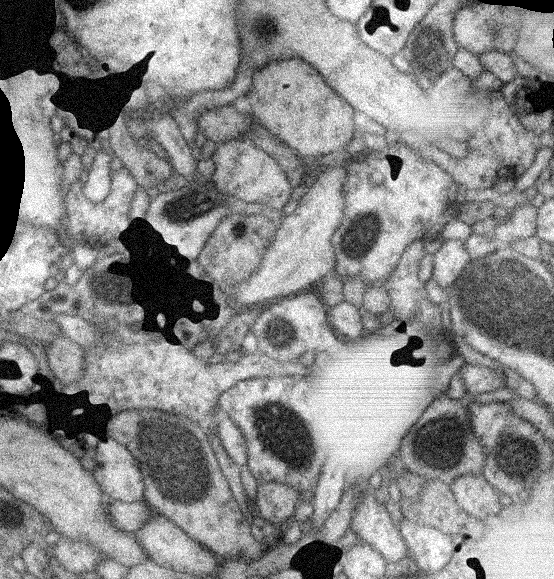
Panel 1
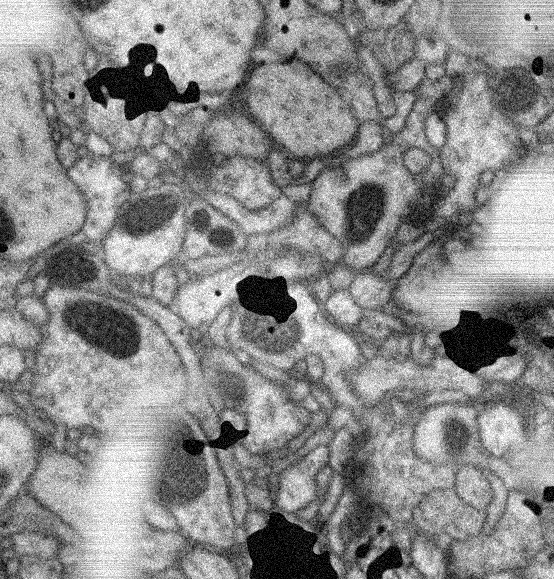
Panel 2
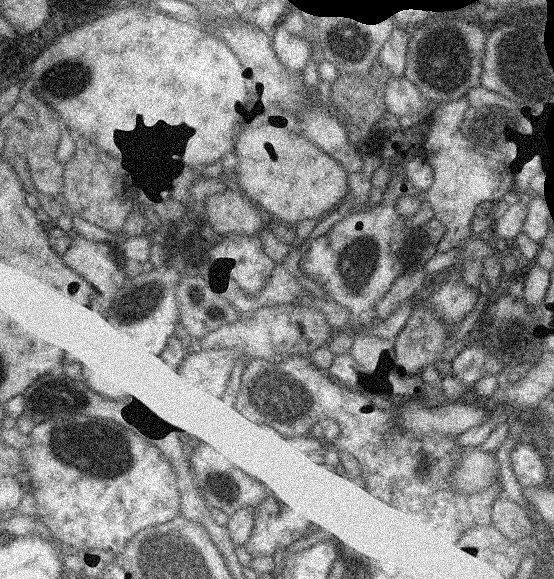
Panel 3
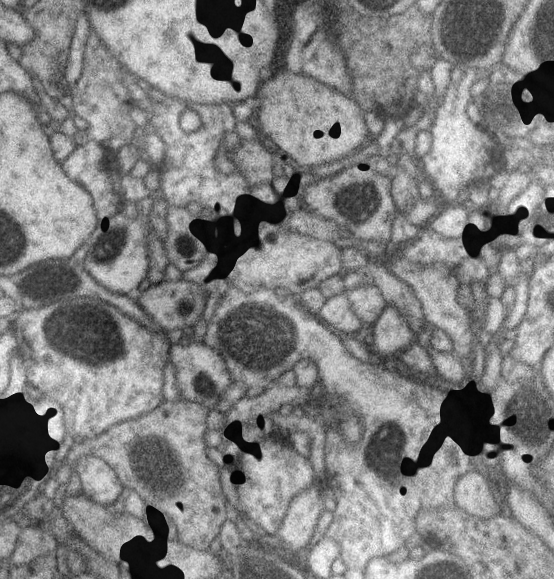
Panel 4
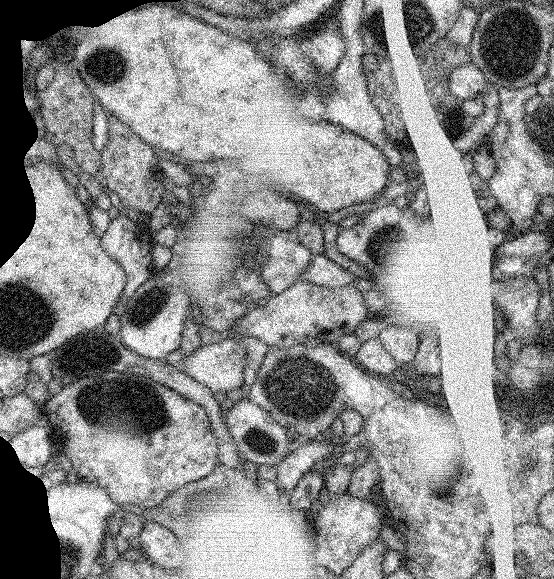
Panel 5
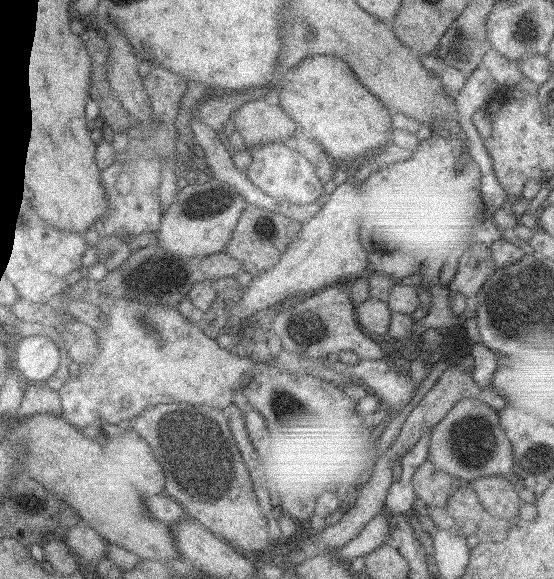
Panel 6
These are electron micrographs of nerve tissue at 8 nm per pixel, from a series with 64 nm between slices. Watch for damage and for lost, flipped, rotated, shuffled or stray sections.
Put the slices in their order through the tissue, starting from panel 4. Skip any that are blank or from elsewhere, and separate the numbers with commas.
4, 5, 3, 2, 6, 1

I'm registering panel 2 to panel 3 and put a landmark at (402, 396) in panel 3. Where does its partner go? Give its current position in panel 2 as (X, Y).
(390, 343)

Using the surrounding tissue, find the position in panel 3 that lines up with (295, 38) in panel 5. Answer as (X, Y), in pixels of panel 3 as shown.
(261, 38)

